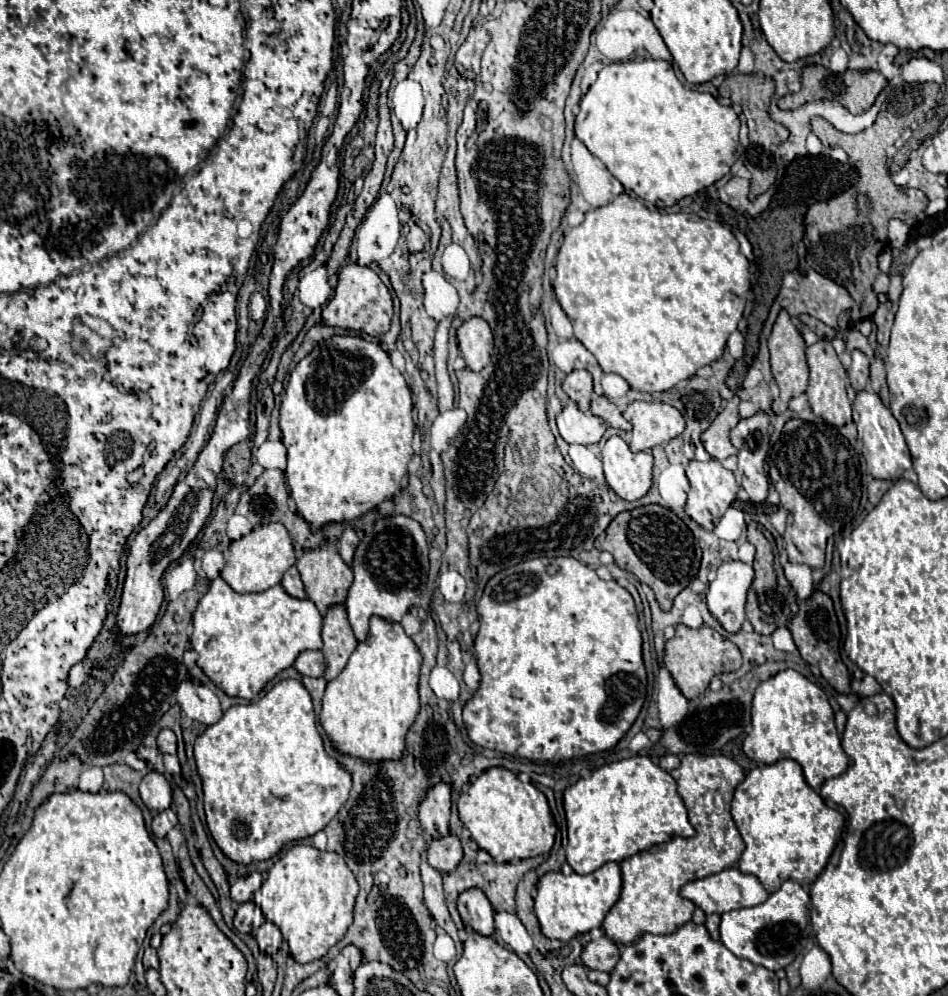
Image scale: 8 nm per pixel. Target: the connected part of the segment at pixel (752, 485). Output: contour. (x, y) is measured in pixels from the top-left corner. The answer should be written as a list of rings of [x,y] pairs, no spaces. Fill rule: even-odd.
[[[757,412],[731,430],[731,444],[739,450],[739,468],[741,486],[749,494],[751,502],[759,504],[767,498],[769,480],[765,476],[765,456],[769,450],[769,416]]]

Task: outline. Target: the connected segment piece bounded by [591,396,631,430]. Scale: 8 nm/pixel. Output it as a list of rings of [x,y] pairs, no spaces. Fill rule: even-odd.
[[[595,396],[591,400],[591,412],[599,418],[603,418],[611,428],[619,428],[619,430],[631,430],[631,424],[623,418],[623,414],[619,412],[619,408],[607,398],[607,396]]]

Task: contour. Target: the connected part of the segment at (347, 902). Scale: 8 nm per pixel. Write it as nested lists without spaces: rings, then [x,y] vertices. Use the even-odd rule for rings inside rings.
[[[295,844],[267,872],[267,880],[253,900],[273,922],[289,944],[291,958],[299,964],[321,960],[335,946],[353,922],[353,906],[359,886],[345,860],[335,852],[319,852],[307,844]]]

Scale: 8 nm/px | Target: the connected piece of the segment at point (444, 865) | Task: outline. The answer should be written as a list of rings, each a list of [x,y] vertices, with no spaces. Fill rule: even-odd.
[[[449,832],[447,838],[431,838],[427,844],[427,860],[439,872],[453,870],[463,858],[463,850],[459,838]]]

